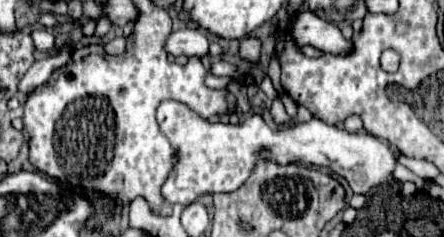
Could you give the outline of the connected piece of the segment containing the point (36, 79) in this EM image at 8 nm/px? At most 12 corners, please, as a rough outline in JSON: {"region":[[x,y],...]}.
{"region":[[74,47],[36,61],[22,77],[18,91],[30,95],[48,81],[56,67],[70,59]]}

